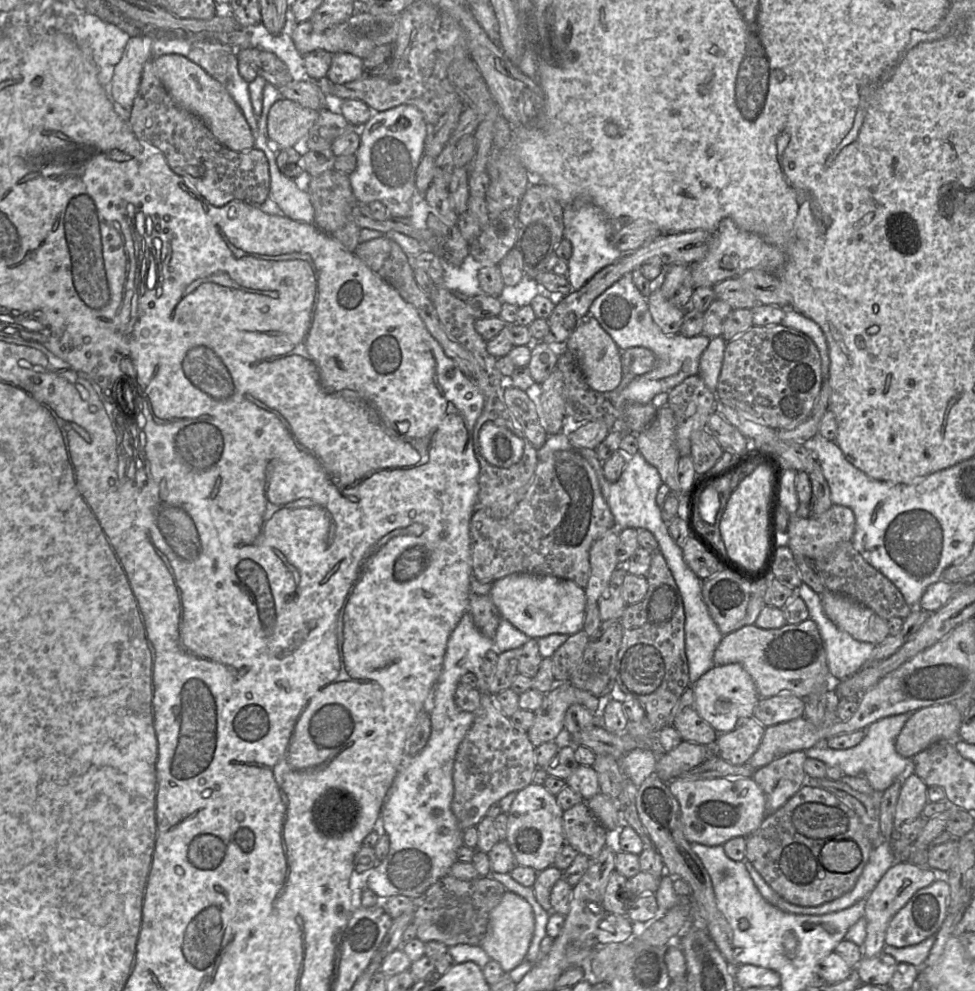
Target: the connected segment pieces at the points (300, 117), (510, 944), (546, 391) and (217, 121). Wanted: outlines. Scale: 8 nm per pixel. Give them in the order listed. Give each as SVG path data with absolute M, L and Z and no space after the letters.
M280 99L271 106L267 116L268 139L277 147L277 151L293 147L298 141L305 140L317 118L316 110L304 107L289 99Z
M506 891L500 903L490 912L487 931L480 946L491 959L500 964L505 973L508 973L526 959L534 928L531 905L518 894Z
M555 368L541 384L537 413L547 435L558 434L564 425L563 374Z
M168 53L154 58L156 75L183 109L199 117L223 146L234 151L254 148L255 137L241 109L226 88L203 68L180 54Z

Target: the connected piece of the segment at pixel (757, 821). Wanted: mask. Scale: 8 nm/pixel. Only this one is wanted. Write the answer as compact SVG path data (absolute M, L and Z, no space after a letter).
M751 777L676 778L670 781L668 786L680 805L684 835L690 843L715 846L724 845L726 841L734 837L747 837L760 826L767 816L764 792Z

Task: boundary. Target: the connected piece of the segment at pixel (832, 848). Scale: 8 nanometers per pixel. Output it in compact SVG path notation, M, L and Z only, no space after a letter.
M853 840L829 841L820 851L822 865L831 872L847 873L861 862L862 854Z

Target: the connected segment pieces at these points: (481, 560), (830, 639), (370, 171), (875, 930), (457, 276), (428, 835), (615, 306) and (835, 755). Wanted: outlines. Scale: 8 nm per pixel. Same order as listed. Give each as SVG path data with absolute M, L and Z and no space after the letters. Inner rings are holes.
M557 450L549 454L545 460L539 460L532 483L528 488L524 498L518 503L515 510L505 518L496 519L491 517L484 508L476 507L472 513L469 523L470 549L472 557L472 574L480 583L493 583L510 574L523 573L532 575L551 575L561 579L572 580L578 586L585 589L589 574L589 552L592 544L605 533L617 529L614 517L605 501L597 474L590 463L577 450Z
M802 582L794 590L805 602L809 618L817 624L826 651L831 680L840 681L859 671L869 661L875 645L858 641L838 628L826 615L820 594L807 584Z
M402 104L372 113L370 119L359 128L360 145L355 154L356 168L349 175L358 204L368 205L372 201L380 201L386 206L390 218L404 218L416 229L428 229L426 220L431 207L415 184L416 170L424 155L428 130L429 126L422 113L413 105ZM400 119L408 121L405 129L399 129Z
M896 861L882 876L873 891L866 897L866 937L862 945L863 957L871 958L882 951L886 930L892 917L909 901L919 889L929 886L935 879L947 881L947 871L934 871L910 862Z
M470 254L459 266L442 263L444 270L442 285L464 302L476 295L490 296L479 284L478 272L481 266L482 264L473 259Z
M466 611L447 642L442 671L434 688L433 707L429 714L431 732L428 742L417 755L404 758L381 810L382 829L389 836L390 849L386 858L372 869L366 884L366 887L374 891L381 900L395 895L404 895L419 901L429 887L449 874L450 868L457 861L457 851L464 845L464 831L459 827L451 809L454 795L453 768L458 747L471 728L475 716L474 713L460 710L455 704L454 695L461 676L466 673L475 674L478 689L481 693L487 693L486 678L481 672L481 662L485 654L493 648L494 640L486 637L476 628L471 614Z
M630 273L621 277L595 298L589 307L588 313L598 321L621 351L631 347L644 347L651 350L657 360L651 371L636 376L620 393L609 395L615 409L621 412L619 428L613 430L620 430L621 433L628 432L622 421L622 408L626 403L651 403L657 394L668 393L687 377L699 374L700 357L711 338L702 334L685 337L679 332L677 334L663 333L653 321L647 298L636 288Z
M906 712L881 718L865 729L862 741L848 749L832 749L825 742L819 742L814 747L804 750L807 757L818 759L827 766L838 766L843 775L865 778L871 787L878 792L883 792L890 787L894 781L904 780L909 774L914 773L912 759L904 758L895 749L895 740L910 717Z

